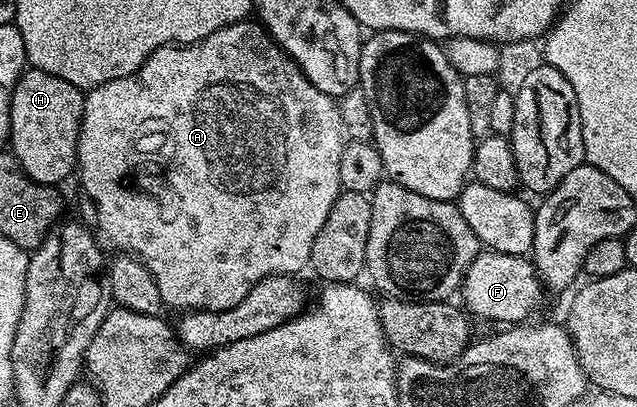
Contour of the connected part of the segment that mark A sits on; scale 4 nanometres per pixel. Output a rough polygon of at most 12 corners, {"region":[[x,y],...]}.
{"region":[[264,25],[88,90],[76,172],[162,306],[297,275],[337,101]]}

